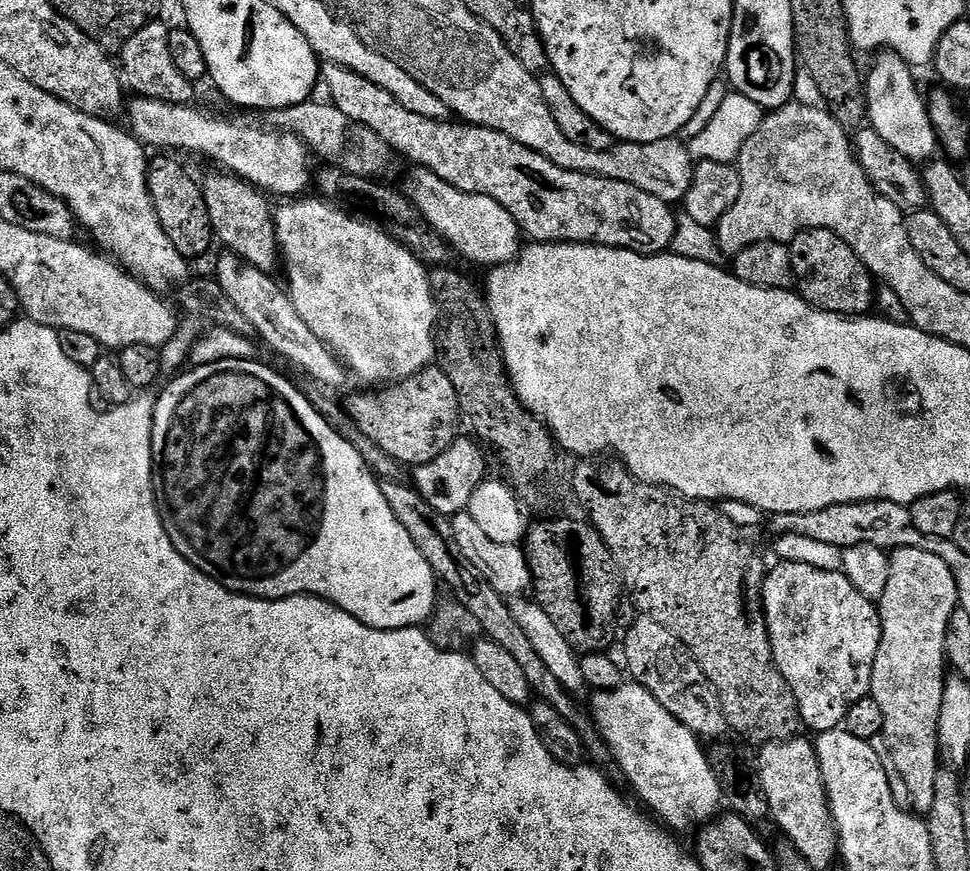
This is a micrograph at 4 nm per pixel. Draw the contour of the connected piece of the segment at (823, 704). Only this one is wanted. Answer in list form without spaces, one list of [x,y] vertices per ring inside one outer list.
[[[776,562],[773,568],[769,567],[762,599],[772,662],[794,694],[799,723],[813,728],[816,734],[841,727],[850,706],[869,695],[871,667],[881,638],[879,607],[860,593],[842,571],[818,570],[802,566],[802,562]]]

